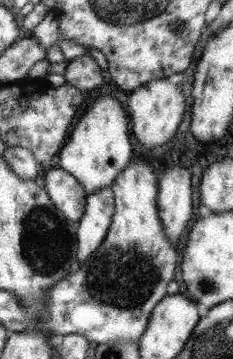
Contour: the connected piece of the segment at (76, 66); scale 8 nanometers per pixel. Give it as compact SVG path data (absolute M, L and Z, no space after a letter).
M84 54L68 61L63 76L66 84L86 91L96 89L100 84L107 86L100 73L101 69L94 59L89 54Z

